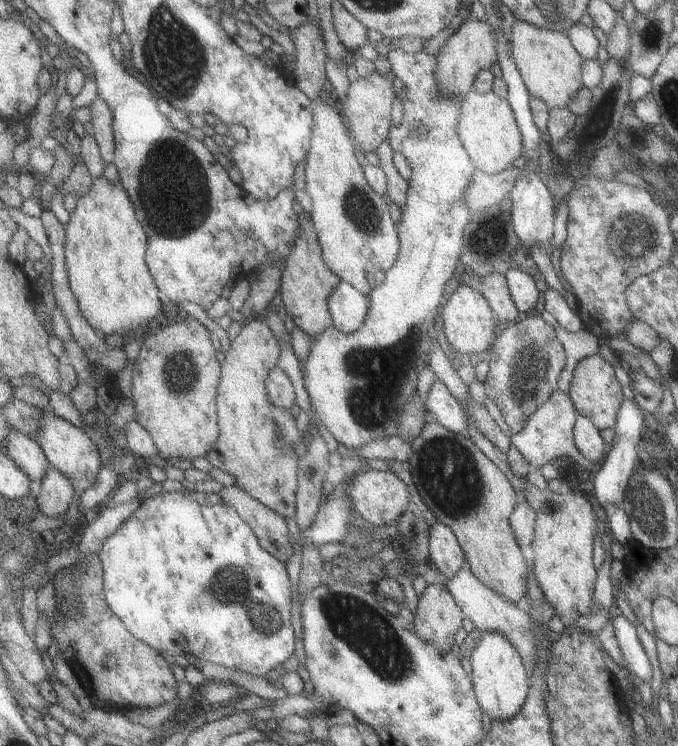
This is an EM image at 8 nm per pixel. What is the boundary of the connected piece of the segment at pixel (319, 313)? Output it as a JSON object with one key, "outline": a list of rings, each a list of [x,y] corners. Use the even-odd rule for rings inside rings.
{"outline":[[[305,212],[299,217],[303,226],[295,250],[283,272],[279,305],[283,312],[288,313],[297,326],[313,336],[314,340],[328,329],[336,327],[331,311],[331,297],[342,280],[328,268],[322,242],[310,213]]]}

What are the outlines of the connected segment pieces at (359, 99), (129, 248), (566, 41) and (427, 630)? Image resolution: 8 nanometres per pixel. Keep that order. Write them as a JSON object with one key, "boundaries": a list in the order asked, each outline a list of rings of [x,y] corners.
{"boundaries":[[[[376,72],[365,77],[360,76],[351,84],[351,89],[341,109],[355,145],[364,154],[366,152],[376,153],[391,137],[392,108],[394,108],[396,98],[402,96],[396,96],[396,93],[402,93],[402,91],[399,88],[399,81],[393,74],[382,76]]],[[[105,177],[95,179],[91,191],[78,198],[78,207],[67,224],[66,260],[71,287],[82,314],[103,335],[110,337],[120,333],[127,336],[130,332],[142,330],[166,307],[167,304],[162,304],[160,287],[147,261],[148,249],[148,231],[140,222],[135,202],[122,180],[111,184]]],[[[516,19],[509,41],[511,57],[532,97],[544,101],[549,110],[567,106],[583,87],[583,58],[569,36]]],[[[441,579],[428,584],[419,599],[414,630],[436,648],[448,652],[455,645],[454,634],[465,617]]]]}

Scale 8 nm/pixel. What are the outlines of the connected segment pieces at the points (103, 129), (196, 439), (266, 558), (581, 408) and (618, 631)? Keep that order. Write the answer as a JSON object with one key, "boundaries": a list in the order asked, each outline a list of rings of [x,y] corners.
{"boundaries":[[[[99,94],[90,105],[91,122],[95,130],[95,137],[101,146],[101,153],[107,163],[116,162],[117,140],[115,137],[115,111]]],[[[184,317],[144,339],[134,364],[132,392],[136,401],[137,419],[152,433],[159,446],[160,456],[165,458],[189,458],[207,456],[219,440],[219,386],[223,376],[223,364],[212,342],[212,333],[195,317]]],[[[165,492],[157,494],[154,497],[146,497],[143,505],[128,519],[120,525],[119,531],[113,534],[103,546],[100,552],[104,566],[105,566],[105,591],[107,596],[108,604],[112,607],[112,610],[120,617],[123,621],[127,623],[127,627],[135,634],[140,640],[145,643],[152,645],[156,650],[160,652],[168,651],[174,656],[180,654],[183,650],[184,653],[194,654],[198,658],[206,662],[211,662],[217,665],[224,665],[234,670],[238,669],[240,671],[247,672],[248,674],[256,675],[257,677],[266,677],[272,670],[278,668],[280,664],[284,664],[286,660],[290,660],[294,654],[296,654],[296,630],[294,630],[294,584],[290,580],[290,574],[288,574],[288,566],[283,560],[280,560],[276,555],[273,555],[271,551],[268,551],[263,543],[260,542],[256,531],[251,527],[251,524],[236,510],[236,507],[227,505],[222,502],[217,505],[211,504],[200,504],[197,500],[194,500],[190,495],[184,494],[184,492]]],[[[596,353],[579,362],[567,393],[576,412],[590,418],[594,426],[601,431],[602,429],[612,429],[615,425],[618,409],[625,399],[623,391],[624,389],[614,375],[614,368]]],[[[621,612],[613,616],[611,623],[623,658],[622,667],[626,667],[630,673],[636,674],[638,678],[649,683],[652,667],[635,626]]]]}

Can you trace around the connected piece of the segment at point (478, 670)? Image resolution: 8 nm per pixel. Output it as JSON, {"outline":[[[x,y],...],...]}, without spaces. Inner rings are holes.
{"outline":[[[496,631],[480,632],[482,636],[470,656],[475,693],[488,718],[492,721],[507,721],[518,714],[526,702],[531,688],[529,672],[517,648],[504,635]]]}

